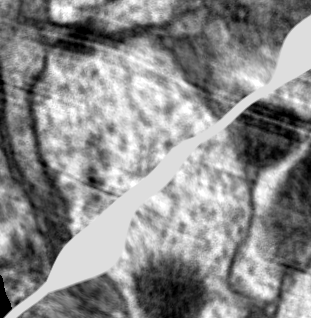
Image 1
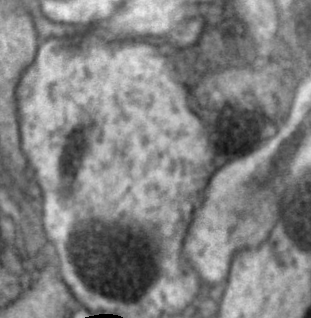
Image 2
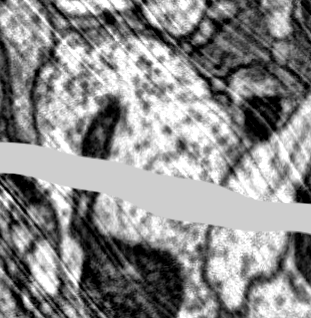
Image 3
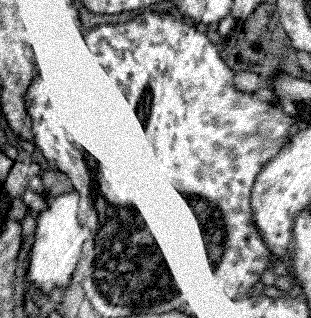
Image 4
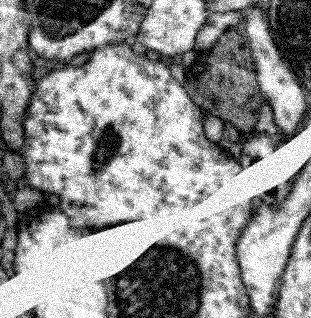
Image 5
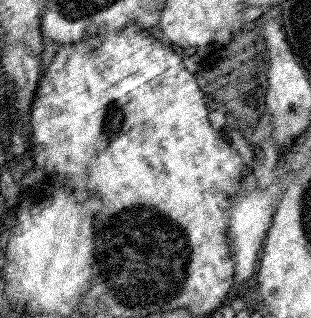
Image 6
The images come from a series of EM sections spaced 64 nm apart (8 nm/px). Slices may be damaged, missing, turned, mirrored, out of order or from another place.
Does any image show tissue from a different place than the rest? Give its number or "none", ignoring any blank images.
none

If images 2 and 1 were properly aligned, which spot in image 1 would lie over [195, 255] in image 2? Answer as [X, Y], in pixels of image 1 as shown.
[245, 273]

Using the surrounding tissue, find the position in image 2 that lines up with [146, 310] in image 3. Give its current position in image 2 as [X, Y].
[129, 273]

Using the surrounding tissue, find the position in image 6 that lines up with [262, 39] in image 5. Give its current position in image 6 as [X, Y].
[275, 36]

